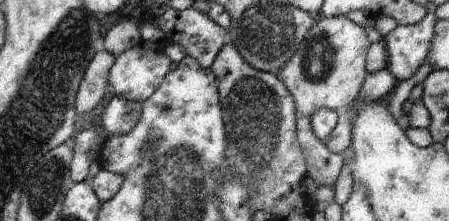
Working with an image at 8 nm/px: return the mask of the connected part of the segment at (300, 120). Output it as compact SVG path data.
M301 112L295 113L297 139L307 164L307 176L310 176L318 187L334 187L344 158L332 154L320 140L313 129L311 117Z

